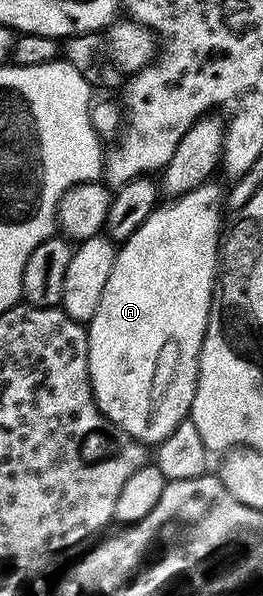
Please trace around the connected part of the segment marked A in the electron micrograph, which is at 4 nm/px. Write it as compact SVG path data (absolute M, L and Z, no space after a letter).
M207 182L196 186L188 194L173 197L169 202L166 202L166 205L163 203L161 206L155 207L148 219L117 249L112 274L108 274L108 282L104 282L104 294L100 294L100 306L96 306L96 314L88 321L86 341L88 342L90 385L94 391L94 400L98 403L98 409L126 435L146 446L157 446L164 438L168 438L168 434L172 434L172 430L176 430L179 422L187 419L190 414L190 407L198 385L200 350L208 326L208 314L210 313L210 303L214 297L214 285L220 259L220 237L224 232L224 220L222 224L223 200L223 189L218 189L214 182Z

